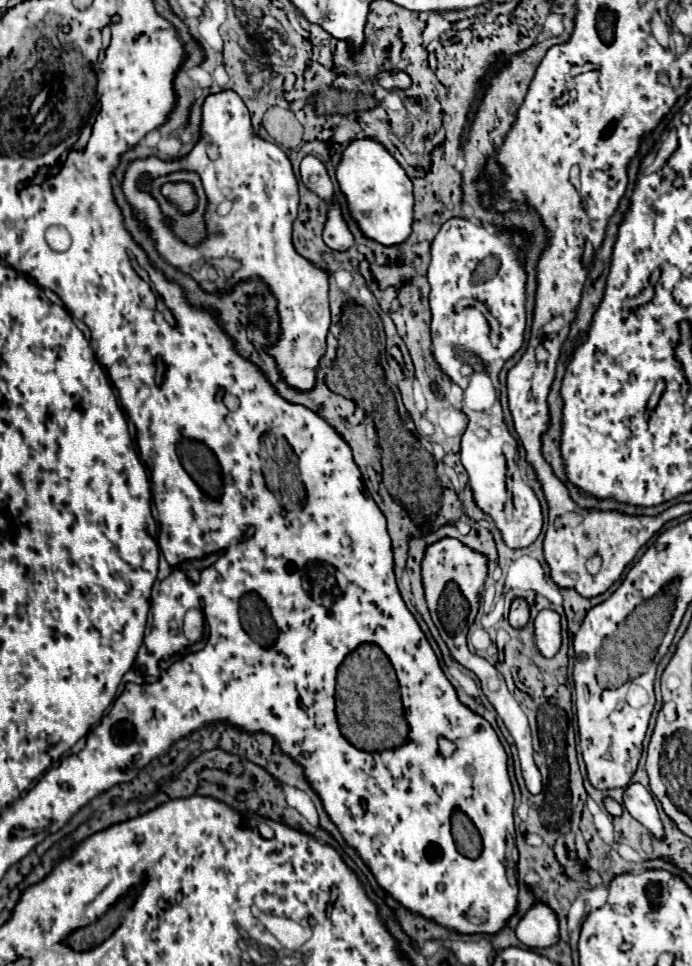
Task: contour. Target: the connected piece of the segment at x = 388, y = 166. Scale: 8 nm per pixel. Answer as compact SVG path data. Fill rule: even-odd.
M372 137L350 141L336 165L336 179L348 202L350 215L358 223L364 237L384 247L394 247L408 239L412 233L410 225L414 205L412 181L380 141Z

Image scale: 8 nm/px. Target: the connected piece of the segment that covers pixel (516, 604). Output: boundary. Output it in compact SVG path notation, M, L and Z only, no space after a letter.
M516 597L510 605L510 615L508 615L508 621L514 629L522 629L526 627L526 623L530 621L530 605L526 603L526 599L522 597Z

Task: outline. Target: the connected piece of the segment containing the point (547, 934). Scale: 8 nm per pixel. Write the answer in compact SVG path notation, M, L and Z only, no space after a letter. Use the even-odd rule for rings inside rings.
M536 903L518 923L516 937L526 947L550 947L558 941L558 921L546 903Z

